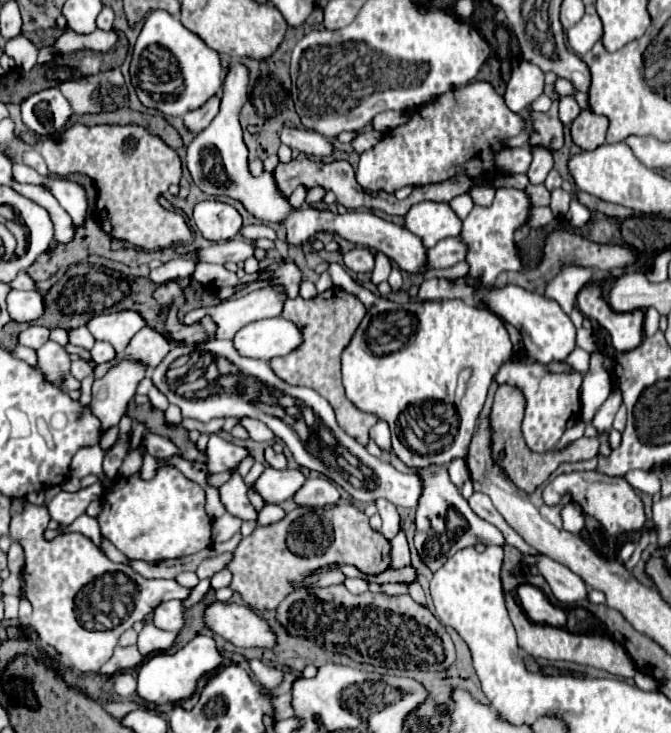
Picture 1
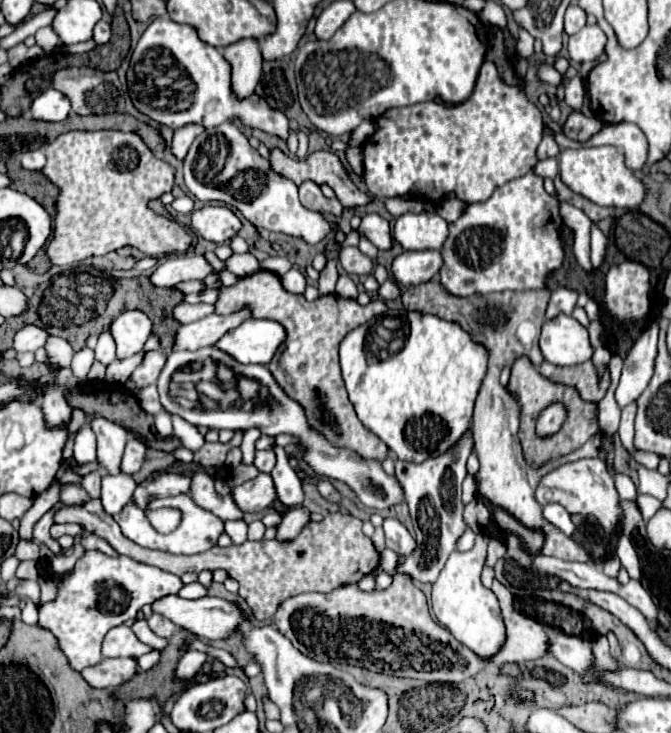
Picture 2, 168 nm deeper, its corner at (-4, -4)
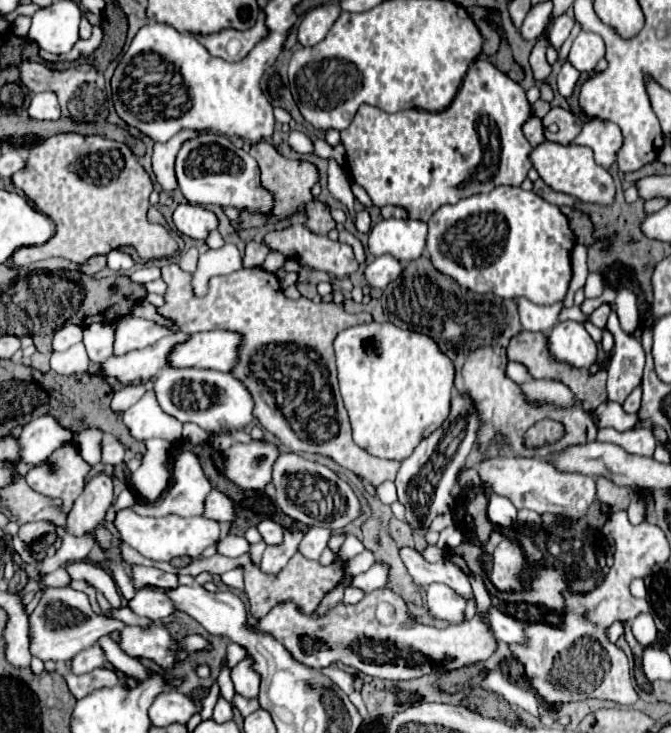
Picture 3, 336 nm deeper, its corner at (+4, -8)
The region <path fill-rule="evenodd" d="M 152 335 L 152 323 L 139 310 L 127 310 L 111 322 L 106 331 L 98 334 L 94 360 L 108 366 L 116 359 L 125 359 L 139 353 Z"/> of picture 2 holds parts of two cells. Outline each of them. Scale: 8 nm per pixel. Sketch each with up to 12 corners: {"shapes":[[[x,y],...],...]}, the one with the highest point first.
{"shapes":[[[127,310],[108,328],[116,359],[139,353],[152,323],[139,310]],[[109,330],[102,331],[94,360],[108,366],[116,360],[116,346]]]}

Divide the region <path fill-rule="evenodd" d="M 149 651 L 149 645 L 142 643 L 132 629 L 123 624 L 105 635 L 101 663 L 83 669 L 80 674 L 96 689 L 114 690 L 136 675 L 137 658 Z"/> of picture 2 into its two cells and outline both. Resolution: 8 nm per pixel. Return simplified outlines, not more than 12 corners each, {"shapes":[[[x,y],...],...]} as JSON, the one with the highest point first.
{"shapes":[[[125,624],[103,640],[104,658],[134,657],[149,651]],[[134,657],[104,658],[80,672],[92,687],[114,690],[139,670]]]}

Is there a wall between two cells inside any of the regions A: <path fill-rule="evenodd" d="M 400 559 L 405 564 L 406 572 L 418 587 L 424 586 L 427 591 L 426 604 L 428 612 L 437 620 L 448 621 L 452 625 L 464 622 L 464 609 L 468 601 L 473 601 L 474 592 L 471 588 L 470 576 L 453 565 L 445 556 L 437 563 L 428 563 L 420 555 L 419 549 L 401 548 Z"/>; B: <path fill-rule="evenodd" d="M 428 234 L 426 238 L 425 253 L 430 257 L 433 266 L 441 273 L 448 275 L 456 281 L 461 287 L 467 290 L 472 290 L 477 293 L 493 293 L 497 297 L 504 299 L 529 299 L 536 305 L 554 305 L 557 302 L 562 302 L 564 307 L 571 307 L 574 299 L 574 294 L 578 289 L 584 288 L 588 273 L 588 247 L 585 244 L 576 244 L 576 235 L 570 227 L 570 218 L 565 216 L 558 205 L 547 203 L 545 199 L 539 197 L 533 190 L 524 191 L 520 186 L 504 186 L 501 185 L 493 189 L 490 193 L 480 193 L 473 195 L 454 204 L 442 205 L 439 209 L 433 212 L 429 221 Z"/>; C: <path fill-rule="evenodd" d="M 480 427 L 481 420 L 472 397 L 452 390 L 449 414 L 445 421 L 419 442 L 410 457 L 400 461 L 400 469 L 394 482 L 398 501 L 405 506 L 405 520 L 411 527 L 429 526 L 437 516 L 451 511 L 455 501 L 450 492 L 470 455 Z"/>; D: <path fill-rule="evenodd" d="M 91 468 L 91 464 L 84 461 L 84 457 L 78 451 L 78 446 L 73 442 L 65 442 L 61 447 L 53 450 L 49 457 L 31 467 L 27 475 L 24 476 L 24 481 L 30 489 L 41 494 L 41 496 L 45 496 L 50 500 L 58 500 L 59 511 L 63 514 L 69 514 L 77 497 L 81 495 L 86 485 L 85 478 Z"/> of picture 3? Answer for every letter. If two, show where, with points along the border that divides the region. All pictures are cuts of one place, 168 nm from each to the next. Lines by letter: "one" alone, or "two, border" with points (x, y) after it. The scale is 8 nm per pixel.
A: two, border (425, 587), (430, 582), (443, 582), (450, 586), (466, 602)
B: two, border (576, 244), (572, 248), (570, 256), (572, 268), (570, 283), (562, 301)
C: one
D: one

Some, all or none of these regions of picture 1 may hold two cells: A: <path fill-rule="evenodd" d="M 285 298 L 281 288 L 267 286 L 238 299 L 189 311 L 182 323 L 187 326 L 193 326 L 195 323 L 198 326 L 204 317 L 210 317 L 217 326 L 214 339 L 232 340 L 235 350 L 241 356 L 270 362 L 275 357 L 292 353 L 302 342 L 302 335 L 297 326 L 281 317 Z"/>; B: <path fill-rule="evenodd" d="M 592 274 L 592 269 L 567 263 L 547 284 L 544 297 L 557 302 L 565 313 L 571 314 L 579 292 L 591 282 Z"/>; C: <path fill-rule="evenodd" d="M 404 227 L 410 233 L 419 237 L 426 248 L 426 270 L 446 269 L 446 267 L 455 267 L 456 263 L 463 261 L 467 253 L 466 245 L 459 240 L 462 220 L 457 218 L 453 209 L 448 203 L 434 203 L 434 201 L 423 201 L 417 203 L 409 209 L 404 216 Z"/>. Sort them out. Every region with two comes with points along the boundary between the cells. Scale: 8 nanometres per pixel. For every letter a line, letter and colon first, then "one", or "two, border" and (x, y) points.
A: two, border (280, 316), (253, 320), (245, 324), (232, 339)
B: one
C: two, border (457, 236), (446, 237), (431, 247), (426, 248)

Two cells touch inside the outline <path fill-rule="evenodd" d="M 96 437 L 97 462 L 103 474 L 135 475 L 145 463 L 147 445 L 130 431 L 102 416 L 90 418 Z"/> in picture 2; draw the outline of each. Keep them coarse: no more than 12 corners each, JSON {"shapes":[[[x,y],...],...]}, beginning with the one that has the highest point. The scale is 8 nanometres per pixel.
{"shapes":[[[102,416],[90,418],[97,462],[118,475],[130,431]],[[130,434],[120,473],[135,475],[145,463],[144,441]]]}

